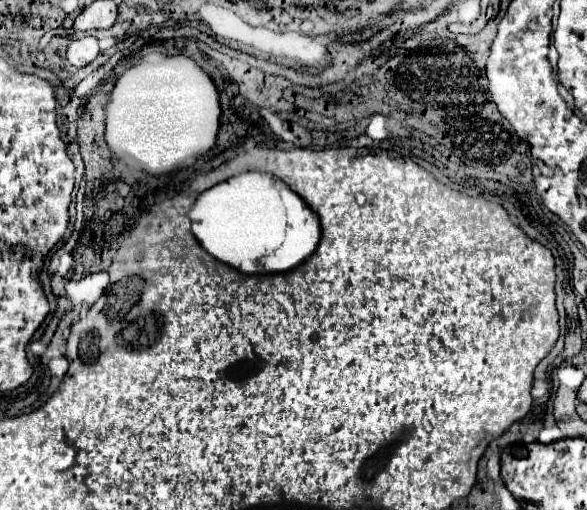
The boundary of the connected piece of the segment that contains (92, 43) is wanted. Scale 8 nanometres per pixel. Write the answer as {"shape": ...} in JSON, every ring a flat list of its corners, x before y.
{"shape":[[82,37,74,39,68,47,68,61,74,67,84,67,98,55,98,39,96,37]]}

